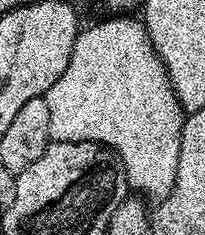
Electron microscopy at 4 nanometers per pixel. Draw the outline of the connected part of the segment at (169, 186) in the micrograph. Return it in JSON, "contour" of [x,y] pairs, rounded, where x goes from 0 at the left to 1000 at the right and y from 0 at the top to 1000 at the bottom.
{"contour":[[[522,77],[541,81],[463,98],[449,115],[410,111],[390,128],[337,243],[337,277],[317,277],[317,311],[298,311],[298,328],[278,328],[278,345],[259,345],[229,383],[239,566],[273,609],[483,609],[502,626],[537,626],[600,689],[624,800],[722,851],[790,855],[824,838],[863,770],[863,668],[883,651],[902,477],[834,370],[805,277],[727,174],[693,77]]]}

